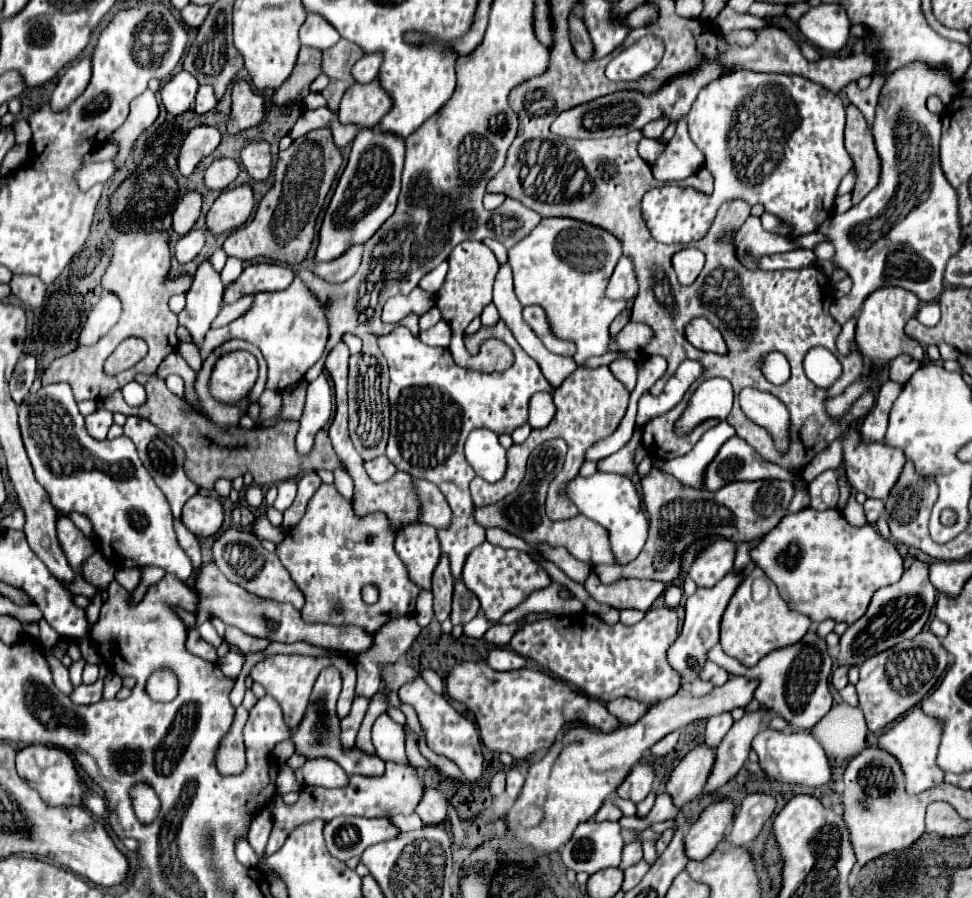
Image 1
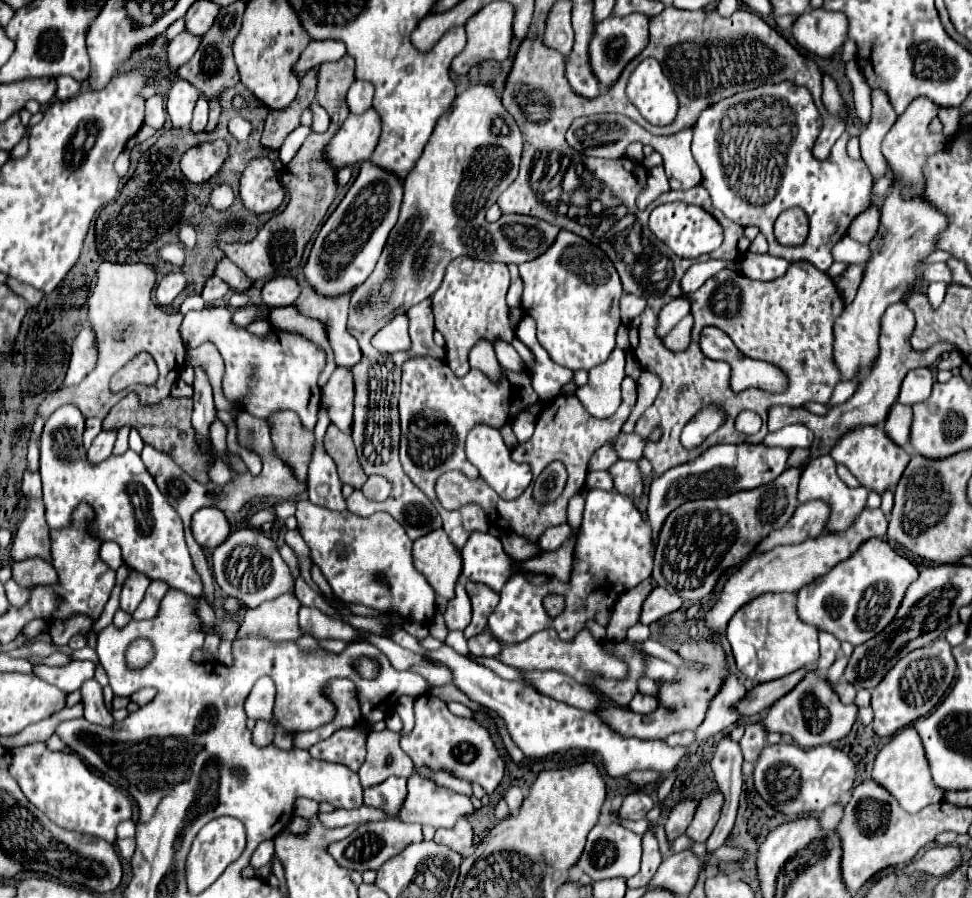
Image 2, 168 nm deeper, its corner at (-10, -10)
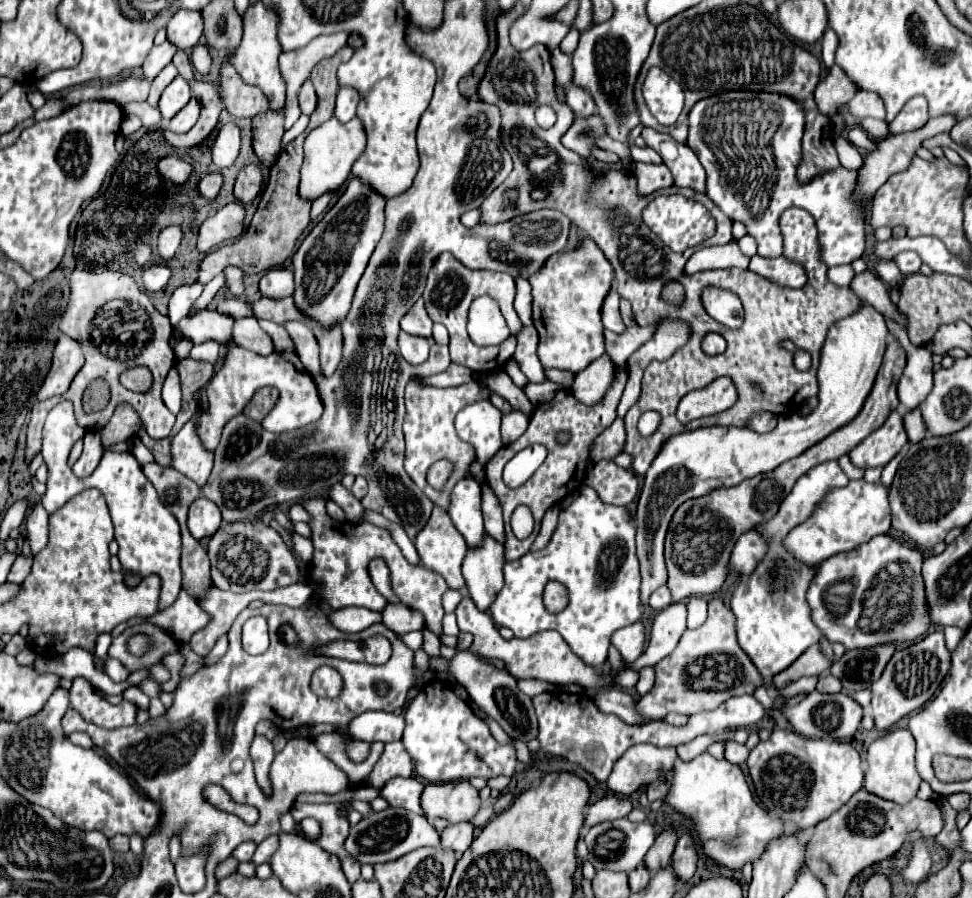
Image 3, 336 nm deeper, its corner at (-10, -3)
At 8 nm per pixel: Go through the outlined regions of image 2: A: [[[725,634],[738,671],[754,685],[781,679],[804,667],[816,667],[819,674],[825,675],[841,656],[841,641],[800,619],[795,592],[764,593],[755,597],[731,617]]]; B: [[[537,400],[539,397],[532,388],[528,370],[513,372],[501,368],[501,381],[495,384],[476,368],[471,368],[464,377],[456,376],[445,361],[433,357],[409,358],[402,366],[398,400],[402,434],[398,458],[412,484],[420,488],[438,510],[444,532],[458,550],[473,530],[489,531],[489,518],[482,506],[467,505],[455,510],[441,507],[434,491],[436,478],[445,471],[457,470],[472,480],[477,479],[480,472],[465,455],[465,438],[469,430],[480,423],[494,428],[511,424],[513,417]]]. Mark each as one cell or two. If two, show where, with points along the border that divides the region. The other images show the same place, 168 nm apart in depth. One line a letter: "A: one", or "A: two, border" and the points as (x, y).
A: two, border (819, 631), (818, 649), (816, 666)
B: one

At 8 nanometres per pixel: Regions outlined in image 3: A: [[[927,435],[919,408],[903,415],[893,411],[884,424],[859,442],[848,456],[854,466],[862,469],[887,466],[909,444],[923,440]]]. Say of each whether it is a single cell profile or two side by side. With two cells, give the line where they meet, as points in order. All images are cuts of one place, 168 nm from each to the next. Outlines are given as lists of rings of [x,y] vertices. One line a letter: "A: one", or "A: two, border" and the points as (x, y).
A: two, border (903, 415), (903, 427), (907, 440), (910, 443)

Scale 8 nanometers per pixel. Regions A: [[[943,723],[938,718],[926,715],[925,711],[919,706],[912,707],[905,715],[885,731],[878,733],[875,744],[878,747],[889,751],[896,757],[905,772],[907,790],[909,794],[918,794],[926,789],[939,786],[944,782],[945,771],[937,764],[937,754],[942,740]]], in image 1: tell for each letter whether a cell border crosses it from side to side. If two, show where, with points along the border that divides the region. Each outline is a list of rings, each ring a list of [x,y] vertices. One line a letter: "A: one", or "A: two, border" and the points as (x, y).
A: one

